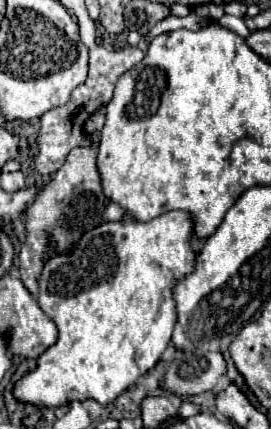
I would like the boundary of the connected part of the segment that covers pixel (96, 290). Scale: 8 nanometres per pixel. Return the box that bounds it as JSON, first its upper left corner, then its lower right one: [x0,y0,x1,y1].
[16,210,198,408]

